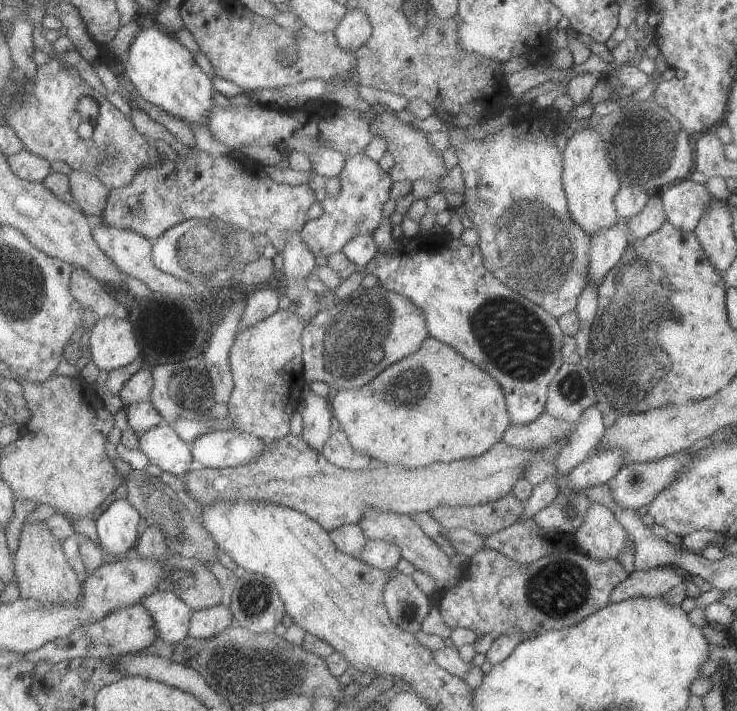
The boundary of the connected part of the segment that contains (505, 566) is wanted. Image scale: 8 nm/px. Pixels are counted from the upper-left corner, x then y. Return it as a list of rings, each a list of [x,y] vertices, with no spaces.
[[[485,547],[467,563],[465,574],[458,580],[458,584],[444,592],[441,610],[450,629],[463,627],[474,631],[477,636],[508,636],[516,632],[543,634],[575,626],[594,612],[609,606],[612,590],[629,576],[617,560],[593,560],[575,550],[553,553],[532,563],[518,563],[504,553]]]

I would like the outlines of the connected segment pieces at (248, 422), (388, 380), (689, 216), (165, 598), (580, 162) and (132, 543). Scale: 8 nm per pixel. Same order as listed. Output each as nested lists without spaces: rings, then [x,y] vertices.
[[[282,309],[258,326],[239,334],[231,354],[236,386],[231,401],[228,403],[230,409],[230,416],[227,420],[230,426],[228,427],[255,434],[268,443],[292,434],[292,416],[303,400],[307,383],[303,341],[306,327],[307,323],[298,311]]]
[[[432,337],[423,344],[422,350],[400,362],[387,368],[380,376],[377,376],[369,385],[357,389],[348,389],[334,393],[331,399],[335,416],[340,420],[341,429],[349,434],[352,444],[360,454],[371,456],[383,464],[404,465],[408,468],[422,468],[434,463],[449,463],[452,461],[466,460],[484,454],[490,448],[500,443],[505,436],[512,420],[505,401],[505,391],[501,384],[488,372],[482,372],[477,364],[468,362],[455,348],[442,342],[438,337]]]
[[[690,178],[670,186],[661,197],[667,220],[676,228],[688,232],[695,230],[713,198],[704,184]]]
[[[158,591],[143,600],[156,619],[161,636],[170,644],[181,643],[191,636],[195,610],[174,591]]]
[[[586,127],[568,133],[562,178],[572,218],[580,228],[592,236],[596,231],[617,223],[620,216],[615,207],[615,194],[622,183],[608,162],[606,143],[596,129]]]
[[[119,499],[96,522],[101,545],[108,554],[133,554],[138,548],[143,514],[128,499]]]

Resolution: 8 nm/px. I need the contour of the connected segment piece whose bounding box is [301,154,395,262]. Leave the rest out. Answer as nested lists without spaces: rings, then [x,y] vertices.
[[[358,155],[347,160],[342,176],[342,190],[337,196],[326,195],[320,203],[323,214],[318,219],[310,219],[301,232],[306,246],[310,247],[318,260],[326,262],[332,255],[341,253],[351,240],[358,235],[373,235],[384,222],[384,206],[392,200],[394,177],[386,172],[380,162],[367,155]]]

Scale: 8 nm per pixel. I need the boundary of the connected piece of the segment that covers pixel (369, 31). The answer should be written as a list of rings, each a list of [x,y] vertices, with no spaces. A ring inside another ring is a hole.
[[[358,6],[345,16],[335,33],[346,50],[357,52],[372,38],[374,31],[370,15]]]

